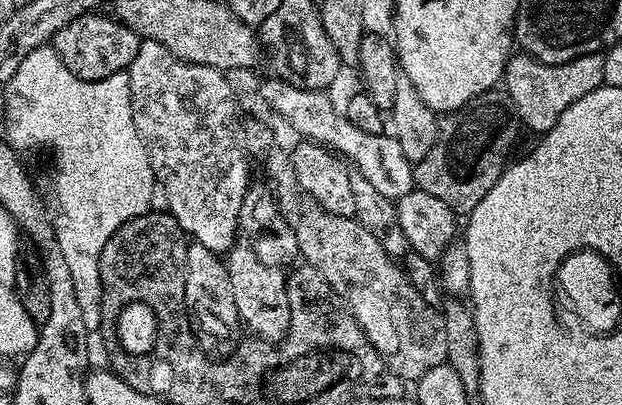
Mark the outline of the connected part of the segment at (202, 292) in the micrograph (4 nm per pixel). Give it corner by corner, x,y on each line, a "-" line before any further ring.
194,241
188,243
185,252
185,309
192,325
199,331
199,345
206,354
223,359
237,349
239,319
225,263
218,255
203,248
203,244

